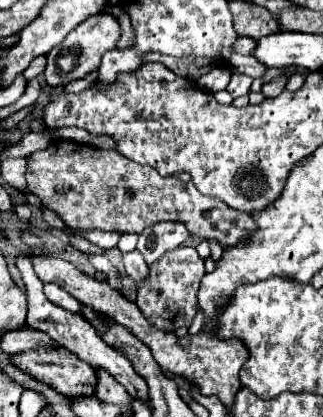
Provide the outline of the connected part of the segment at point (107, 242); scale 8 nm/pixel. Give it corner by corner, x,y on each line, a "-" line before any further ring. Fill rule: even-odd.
67,229
67,233
75,233
75,235
81,235
85,237
87,241
91,241
93,245
99,245
103,249
113,249
119,241
119,233
115,231
89,231
89,233
79,233
79,231
73,231
73,229

